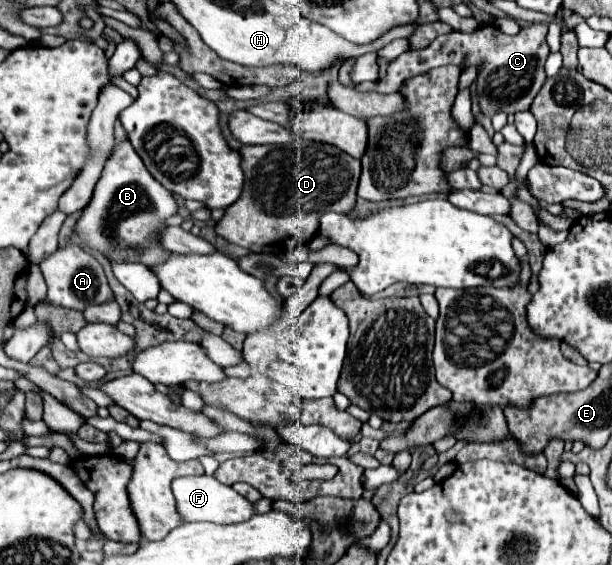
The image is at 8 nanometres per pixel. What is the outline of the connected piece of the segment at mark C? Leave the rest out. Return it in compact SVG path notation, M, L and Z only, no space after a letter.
M537 23L531 27L521 29L515 37L509 37L501 33L495 25L485 25L479 27L475 33L459 33L451 31L447 35L439 35L429 47L419 49L419 51L405 51L399 55L395 61L389 63L387 75L383 79L377 79L375 83L359 83L359 91L377 91L377 93L397 93L399 87L403 85L405 79L425 73L433 67L439 65L457 65L461 67L461 61L465 57L467 67L469 65L479 65L483 61L483 69L479 69L479 79L477 79L477 91L479 91L479 105L481 111L487 115L493 115L497 111L505 113L517 113L517 111L529 111L535 95L545 83L545 59L549 55L549 47L545 41L547 35L547 25Z

